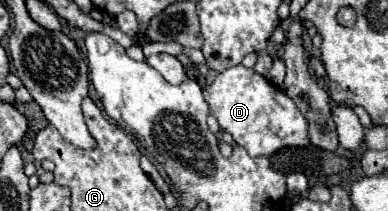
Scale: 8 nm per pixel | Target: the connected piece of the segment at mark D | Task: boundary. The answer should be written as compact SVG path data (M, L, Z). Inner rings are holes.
M239 64L219 72L215 82L205 88L205 100L219 126L251 156L273 156L277 150L287 146L305 148L311 144L309 122L295 102L251 68Z

